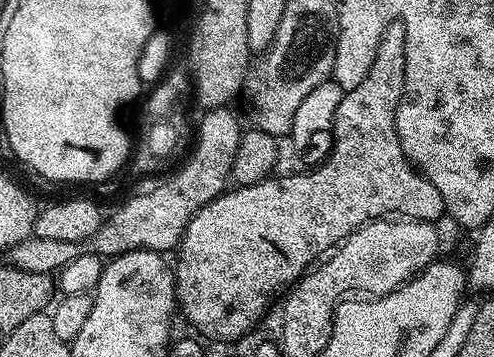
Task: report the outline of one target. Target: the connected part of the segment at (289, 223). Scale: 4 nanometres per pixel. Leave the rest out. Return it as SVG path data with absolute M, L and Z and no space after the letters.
M391 21L381 35L381 43L365 79L354 82L344 92L341 107L337 107L333 140L322 163L310 171L272 175L261 183L228 188L193 215L177 246L179 262L174 262L173 272L178 312L187 316L196 334L204 338L216 337L219 341L235 341L245 336L262 319L271 300L290 289L316 264L318 253L330 254L365 223L388 215L435 223L439 216L444 216L441 191L408 161L397 135L395 113L403 98L406 66L407 29L402 21Z

